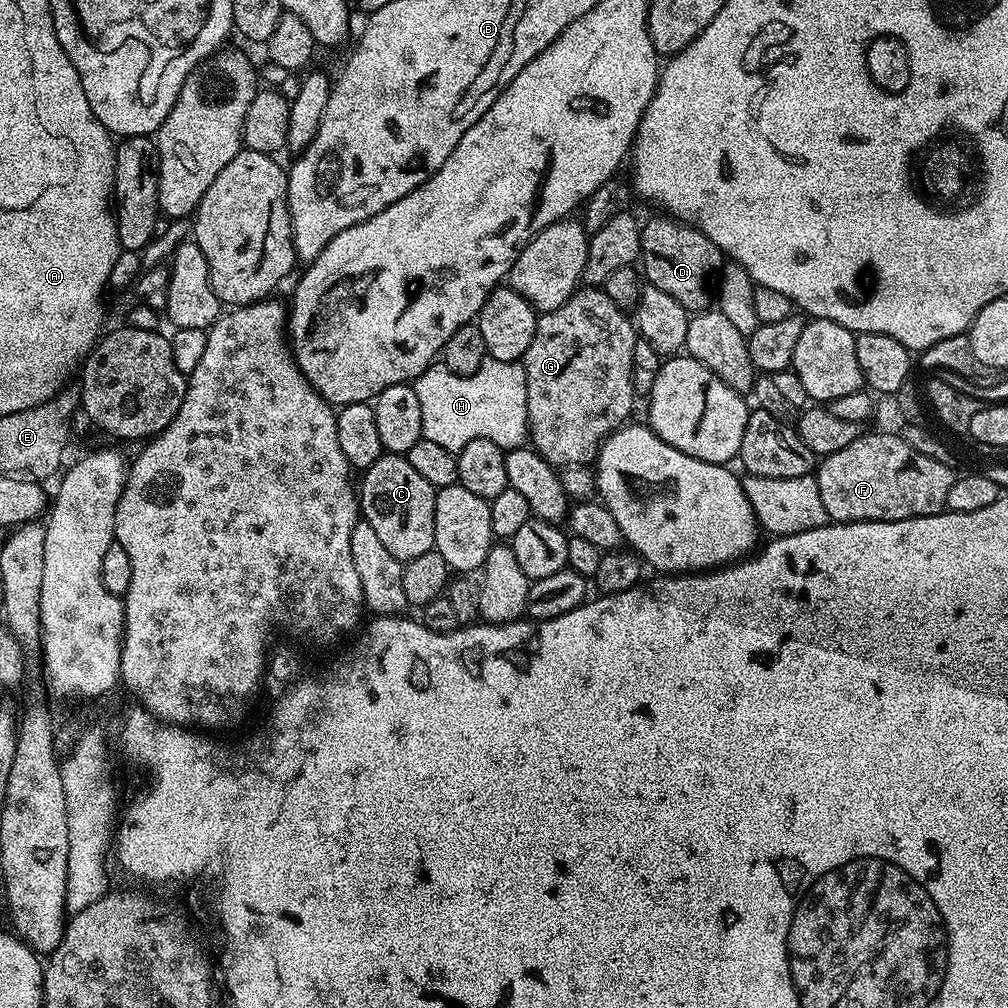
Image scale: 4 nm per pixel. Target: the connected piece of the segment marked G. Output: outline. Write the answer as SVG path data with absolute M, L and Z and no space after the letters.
M600 286L581 287L558 310L550 310L537 319L534 342L526 350L522 367L526 374L530 444L549 464L591 465L605 438L631 417L628 415L636 396L632 385L632 355L637 339L633 317L619 308Z

